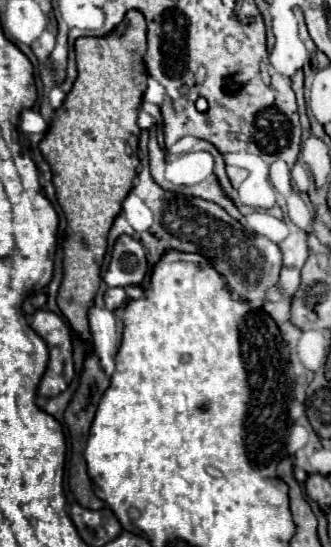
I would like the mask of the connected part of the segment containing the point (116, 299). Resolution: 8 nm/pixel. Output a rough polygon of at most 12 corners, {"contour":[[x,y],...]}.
{"contour":[[108,288],[104,294],[104,306],[116,310],[124,306],[124,288]]}

